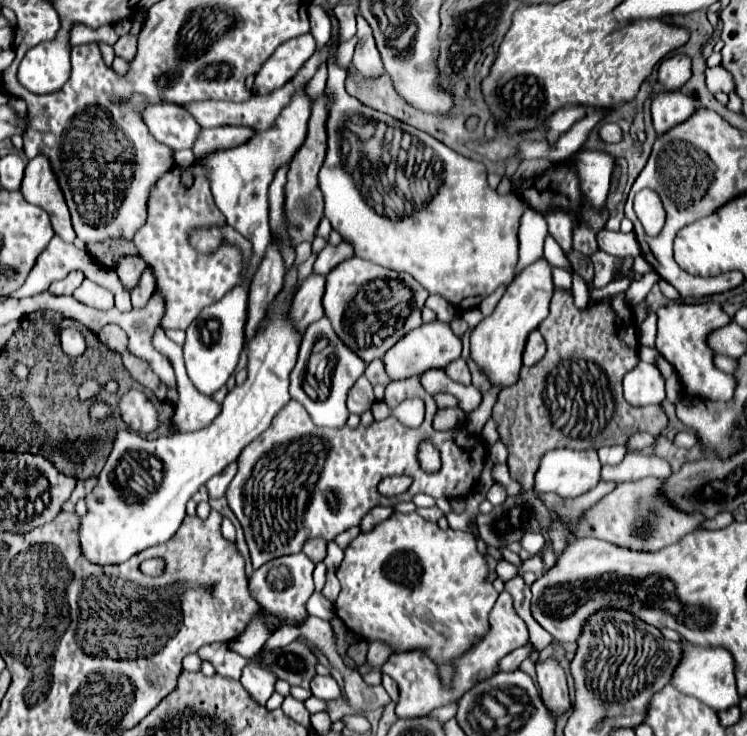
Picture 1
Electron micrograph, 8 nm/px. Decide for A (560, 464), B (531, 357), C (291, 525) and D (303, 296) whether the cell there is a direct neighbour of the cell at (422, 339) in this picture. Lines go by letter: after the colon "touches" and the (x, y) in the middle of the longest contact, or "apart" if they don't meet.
A: apart
B: apart
C: touches (406, 378)
D: apart

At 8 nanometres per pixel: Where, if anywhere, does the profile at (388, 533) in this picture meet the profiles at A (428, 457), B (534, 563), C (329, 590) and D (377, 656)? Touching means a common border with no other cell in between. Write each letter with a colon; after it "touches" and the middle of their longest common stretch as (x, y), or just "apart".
A: apart
B: apart
C: touches (340, 587)
D: touches (383, 644)

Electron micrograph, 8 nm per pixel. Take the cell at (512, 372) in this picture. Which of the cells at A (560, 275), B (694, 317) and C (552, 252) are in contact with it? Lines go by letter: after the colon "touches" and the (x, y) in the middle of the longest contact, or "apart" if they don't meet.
A: touches (551, 276)
B: apart
C: touches (547, 261)

